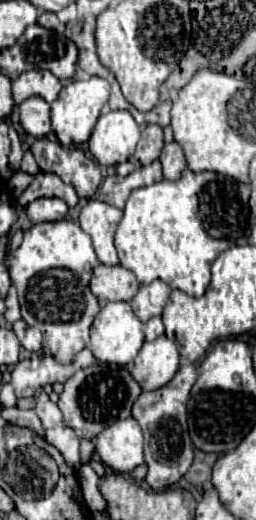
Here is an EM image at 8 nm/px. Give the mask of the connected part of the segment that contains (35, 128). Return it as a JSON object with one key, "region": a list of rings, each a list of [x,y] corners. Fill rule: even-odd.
{"region":[[[30,96],[18,106],[22,128],[34,136],[44,138],[50,134],[50,104],[40,96]]]}

